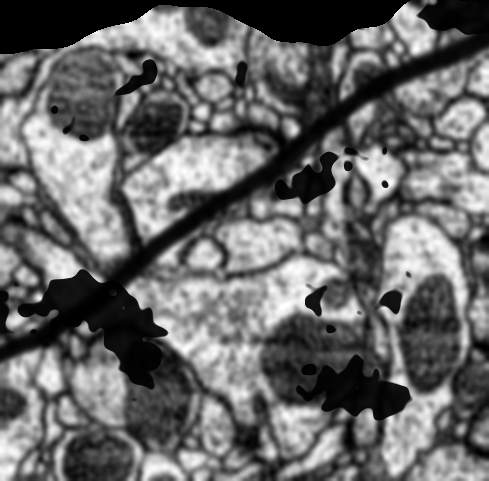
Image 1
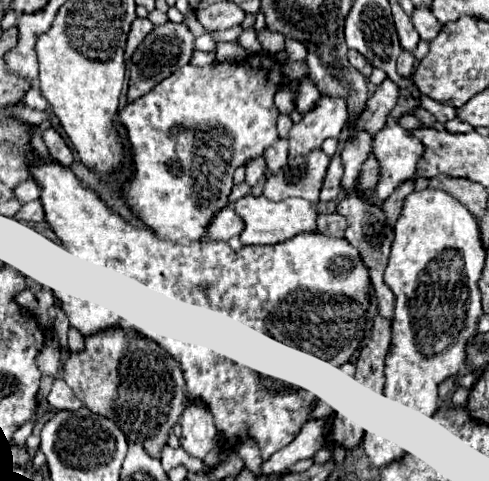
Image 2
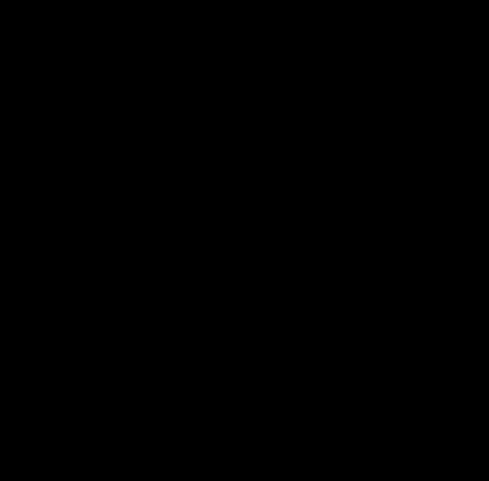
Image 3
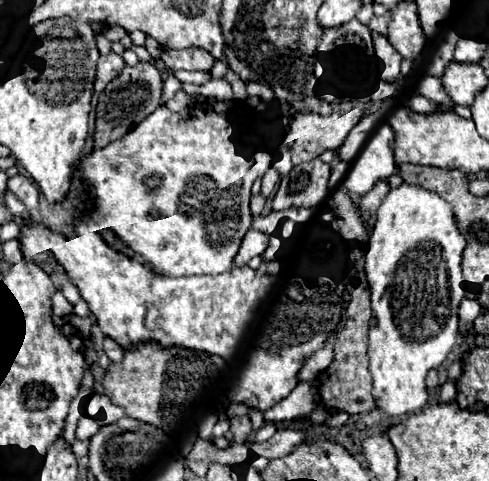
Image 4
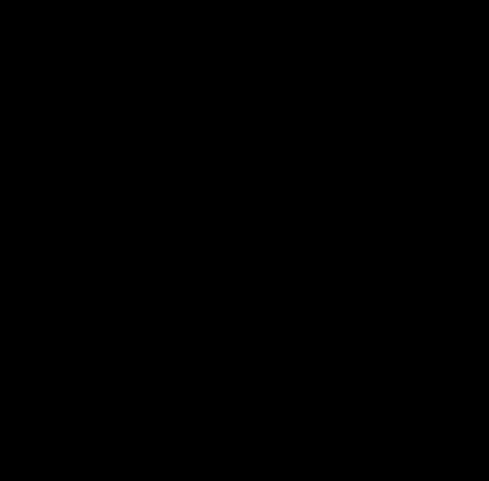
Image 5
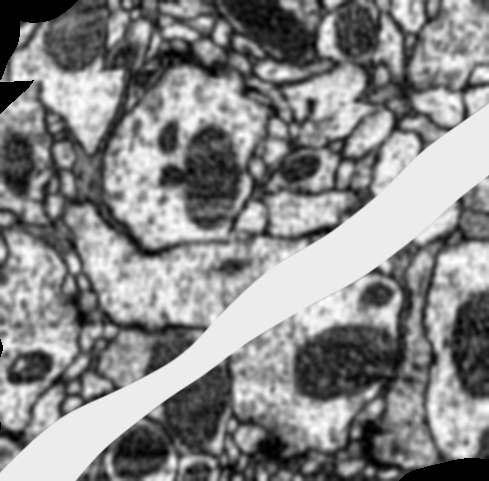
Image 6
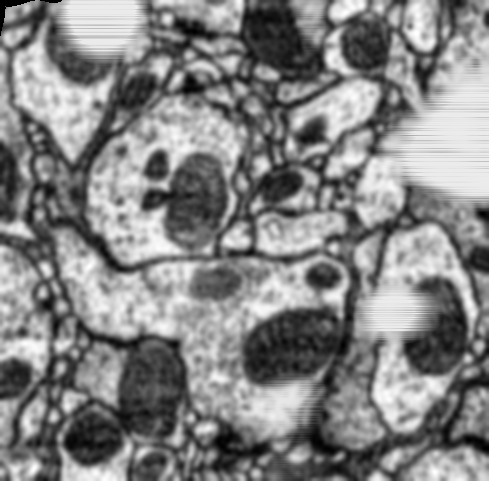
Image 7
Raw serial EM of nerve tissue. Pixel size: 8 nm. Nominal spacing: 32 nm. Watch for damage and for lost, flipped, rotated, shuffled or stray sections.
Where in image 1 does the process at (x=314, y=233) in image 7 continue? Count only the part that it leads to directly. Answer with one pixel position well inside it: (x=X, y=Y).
(x=248, y=245)

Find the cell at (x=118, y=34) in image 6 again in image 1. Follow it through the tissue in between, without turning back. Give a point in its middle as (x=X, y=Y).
(x=130, y=102)

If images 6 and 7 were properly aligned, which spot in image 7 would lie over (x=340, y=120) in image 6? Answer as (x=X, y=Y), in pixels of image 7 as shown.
(x=321, y=134)

